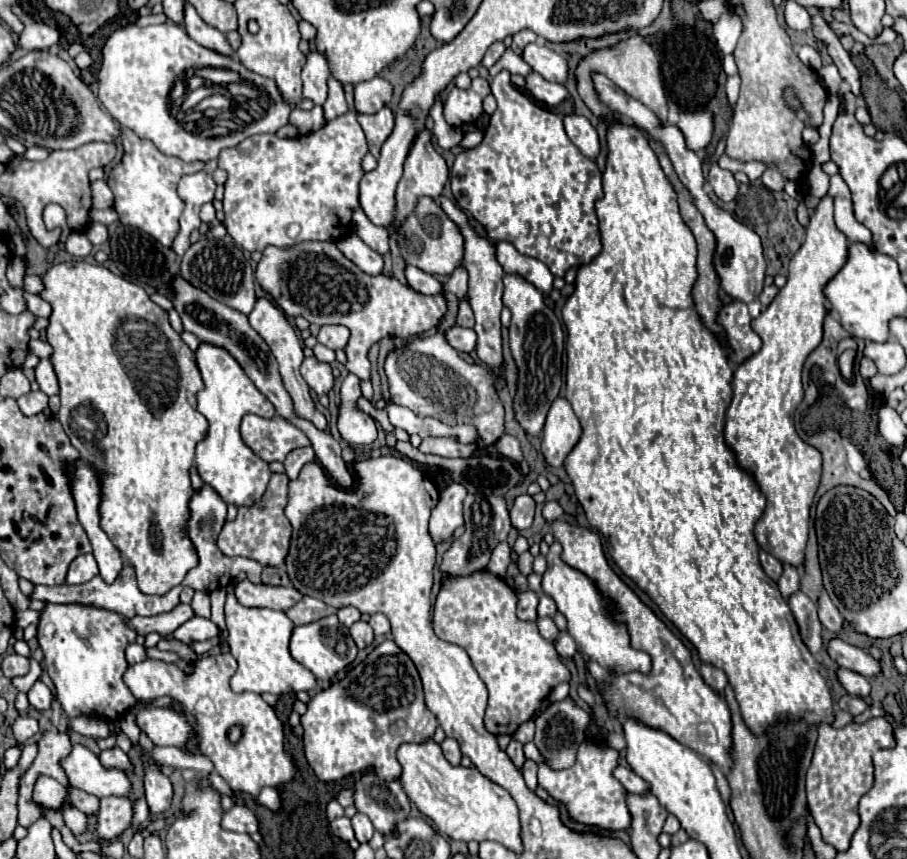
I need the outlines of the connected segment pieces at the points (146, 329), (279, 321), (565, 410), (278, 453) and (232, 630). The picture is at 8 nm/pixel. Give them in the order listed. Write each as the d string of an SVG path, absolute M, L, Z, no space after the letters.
M85 261L59 263L59 265L51 265L49 271L41 279L45 285L41 297L53 307L53 313L49 317L49 327L47 327L47 341L53 347L51 363L55 367L59 387L61 387L61 393L59 393L61 409L59 409L57 419L61 421L67 437L71 439L71 445L81 453L81 459L85 463L89 463L99 475L99 483L101 483L101 505L99 505L101 529L109 535L109 539L119 549L119 553L125 557L125 561L135 569L139 589L145 595L165 595L169 589L179 585L185 579L185 575L199 563L195 545L191 543L191 539L187 535L187 521L191 517L189 501L193 497L189 469L193 467L195 445L199 441L203 441L207 435L207 419L197 411L197 391L203 389L203 381L201 381L201 373L199 373L197 363L195 363L195 353L183 343L181 335L177 331L173 331L173 327L169 325L169 315L165 309L155 305L139 285L133 285L133 283L125 281L123 277L113 275L103 265L91 265Z
M261 297L261 299L257 299L255 309L253 309L251 315L249 315L249 323L251 323L251 327L267 341L267 345L271 347L271 351L273 351L277 363L279 363L279 373L281 373L283 385L285 385L287 393L289 393L291 399L293 399L295 415L301 417L301 419L311 421L319 431L327 431L327 419L325 419L325 415L315 407L315 401L313 401L311 395L309 395L309 385L305 383L305 379L303 379L301 373L299 373L299 367L301 367L301 363L303 363L303 347L301 347L301 343L299 343L299 337L295 335L295 329L293 329L293 327L289 325L289 321L285 319L283 311L279 311L277 305L275 305L271 299Z
M567 399L553 401L541 431L541 453L549 465L561 467L581 437L581 425Z
M255 415L243 417L241 439L257 457L267 463L285 461L287 453L309 445L307 435L279 415L275 415L271 421Z
M227 589L225 601L225 623L229 629L229 647L231 655L237 659L239 669L231 679L231 689L235 693L253 691L253 693L297 693L311 691L317 685L315 675L297 663L289 653L289 639L293 633L293 621L283 611L273 609L253 609L239 605L231 589Z

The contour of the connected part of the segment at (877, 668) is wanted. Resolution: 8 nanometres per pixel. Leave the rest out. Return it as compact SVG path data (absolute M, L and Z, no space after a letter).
M833 639L829 643L829 655L839 663L839 667L855 671L867 679L881 675L881 665L861 647L853 647L841 639Z

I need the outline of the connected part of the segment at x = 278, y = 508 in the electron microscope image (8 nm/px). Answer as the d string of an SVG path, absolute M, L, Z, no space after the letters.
M271 475L271 481L267 485L267 491L263 493L263 499L255 503L251 509L239 509L237 519L231 523L225 523L223 531L219 533L217 545L223 555L229 557L251 557L253 561L261 565L281 567L285 563L285 557L289 553L289 541L291 541L291 523L287 521L283 509L287 505L287 475Z

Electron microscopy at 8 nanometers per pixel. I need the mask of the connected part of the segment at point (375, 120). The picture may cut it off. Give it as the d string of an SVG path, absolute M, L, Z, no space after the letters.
M381 107L377 113L373 115L357 115L357 121L361 123L361 129L365 131L367 143L369 143L369 151L377 157L381 145L385 143L385 139L391 135L395 119L393 119L393 111L389 107Z

